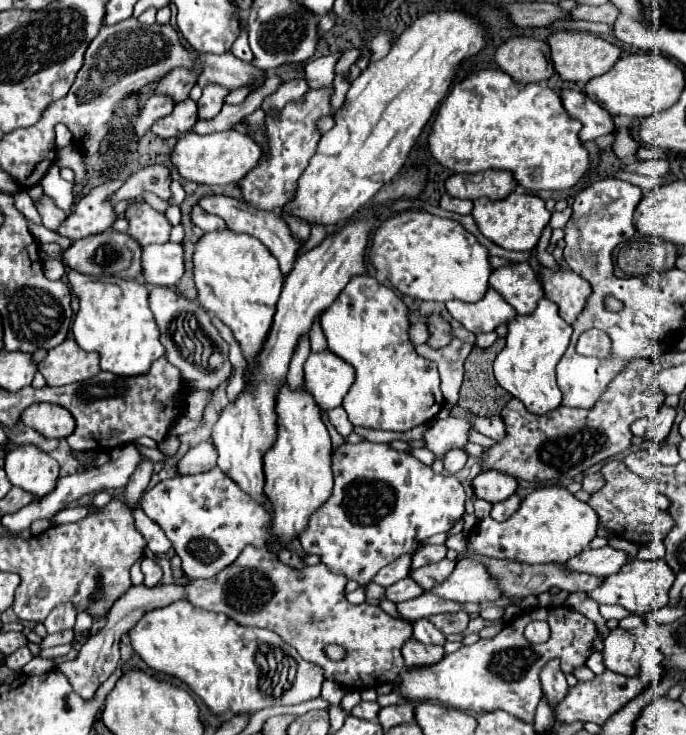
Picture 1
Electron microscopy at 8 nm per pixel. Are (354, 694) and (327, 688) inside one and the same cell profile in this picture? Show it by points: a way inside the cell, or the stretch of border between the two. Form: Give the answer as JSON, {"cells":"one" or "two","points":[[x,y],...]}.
{"cells":"two","points":[[339,706],[341,700],[344,698],[344,695],[346,695],[346,693],[349,690]]}

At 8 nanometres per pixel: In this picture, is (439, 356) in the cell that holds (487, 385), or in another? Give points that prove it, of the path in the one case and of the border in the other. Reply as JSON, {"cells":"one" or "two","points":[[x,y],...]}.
{"cells":"two","points":[[457,403],[465,373],[464,363],[475,346]]}

